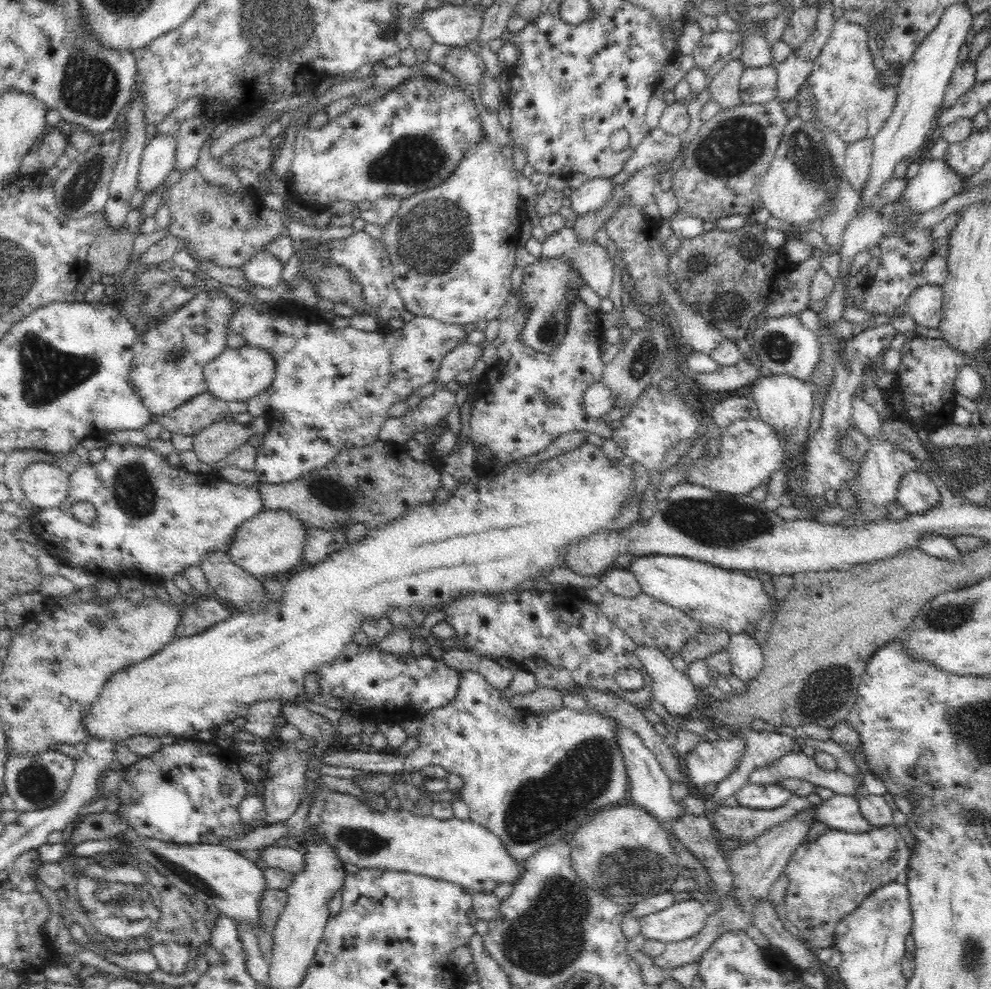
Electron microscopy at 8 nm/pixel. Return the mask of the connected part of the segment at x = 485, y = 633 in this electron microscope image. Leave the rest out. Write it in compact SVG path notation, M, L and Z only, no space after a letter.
M537 585L531 590L504 590L504 593L494 595L474 595L458 598L445 610L445 621L452 625L456 635L464 646L472 648L481 657L496 656L506 658L517 666L534 673L536 682L540 687L558 689L562 694L579 694L580 691L610 691L614 697L620 697L636 708L643 710L649 705L650 697L653 696L653 680L645 678L642 688L628 691L621 688L614 674L621 668L638 668L645 675L643 664L638 660L636 651L637 644L624 632L614 626L600 611L599 605L592 603L585 596L580 596L578 588L567 589L558 592L544 585Z

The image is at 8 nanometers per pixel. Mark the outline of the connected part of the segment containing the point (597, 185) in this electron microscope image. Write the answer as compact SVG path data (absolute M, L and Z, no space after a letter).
M609 178L588 179L579 188L571 192L569 200L571 209L579 215L595 211L604 201L611 197L611 192L618 184L612 183Z

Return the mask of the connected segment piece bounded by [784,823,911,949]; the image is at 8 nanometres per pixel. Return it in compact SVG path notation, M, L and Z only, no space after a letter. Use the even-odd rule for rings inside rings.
M892 823L858 834L845 830L826 829L815 840L805 840L796 847L784 869L789 880L784 903L787 920L800 930L804 939L810 942L810 947L815 949L834 947L834 929L838 922L857 909L874 890L895 881L900 872L907 872L911 852L896 827Z

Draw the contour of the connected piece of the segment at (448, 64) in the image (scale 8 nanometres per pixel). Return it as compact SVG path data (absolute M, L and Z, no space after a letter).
M468 46L452 47L442 67L460 82L477 87L486 70L484 62Z

